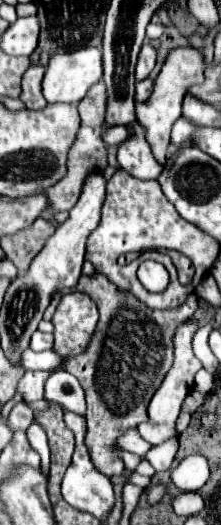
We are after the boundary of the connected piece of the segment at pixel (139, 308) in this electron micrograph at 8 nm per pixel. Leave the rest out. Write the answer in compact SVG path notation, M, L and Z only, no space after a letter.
M101 273L81 277L75 289L97 301L99 321L87 349L69 359L67 371L79 379L87 395L87 437L95 467L109 477L121 475L125 469L123 461L111 451L111 447L115 447L115 439L121 431L145 421L149 399L155 395L173 365L173 333L195 313L197 295L191 295L181 307L177 307L177 311L153 311L127 291L115 287Z

